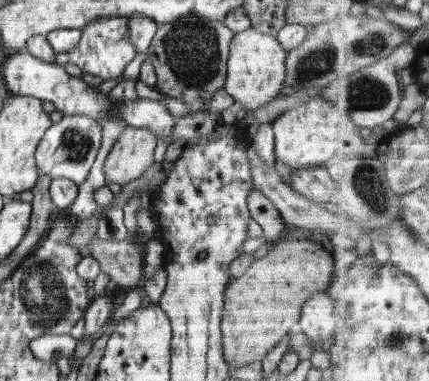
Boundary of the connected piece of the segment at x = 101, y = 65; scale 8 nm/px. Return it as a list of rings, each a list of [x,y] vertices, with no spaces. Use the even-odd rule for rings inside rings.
[[[100,17],[96,21],[90,21],[81,28],[82,37],[78,45],[69,52],[72,55],[70,63],[81,67],[83,73],[96,75],[104,80],[121,77],[126,66],[137,55],[134,43],[130,41],[130,27],[126,17]]]

